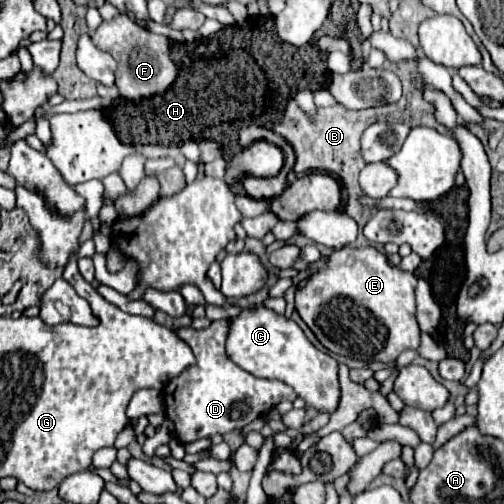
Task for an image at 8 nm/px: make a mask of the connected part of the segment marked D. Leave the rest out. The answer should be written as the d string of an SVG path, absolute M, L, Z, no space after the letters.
M212 321L212 325L202 331L190 327L178 329L176 333L190 345L190 349L196 355L196 365L186 367L162 389L166 417L174 423L174 437L180 443L192 443L218 433L224 435L266 415L270 407L278 405L280 401L294 401L298 397L294 389L290 389L282 381L254 377L226 357L226 321Z

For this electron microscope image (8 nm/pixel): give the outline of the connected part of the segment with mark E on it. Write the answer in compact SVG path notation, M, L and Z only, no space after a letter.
M342 247L334 253L328 255L328 267L324 271L318 271L310 277L308 285L304 289L296 291L296 309L300 313L300 317L304 319L304 323L312 329L312 333L318 337L318 341L332 353L338 355L346 355L352 359L364 359L364 361L394 361L402 351L406 349L416 349L420 343L420 329L418 329L418 321L416 321L416 299L414 299L414 287L416 287L416 277L414 273L406 273L394 265L390 265L388 257L384 253L378 253L374 247L364 247L364 249L356 249L356 247Z

